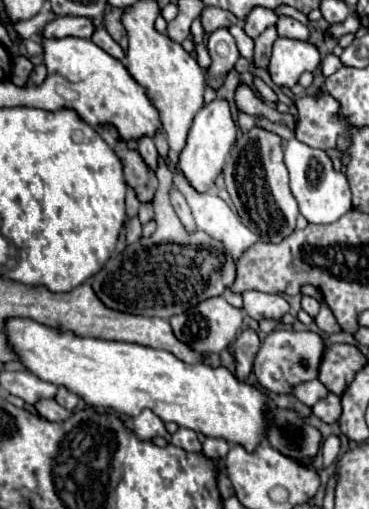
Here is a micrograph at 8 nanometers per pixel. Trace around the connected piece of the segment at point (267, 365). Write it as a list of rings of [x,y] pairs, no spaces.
[[[274,330],[264,338],[260,352],[256,354],[254,374],[260,382],[260,386],[264,386],[266,390],[270,390],[274,394],[292,394],[296,384],[318,378],[324,350],[326,350],[326,340],[318,332]]]

